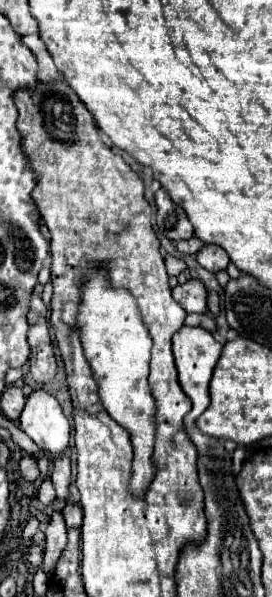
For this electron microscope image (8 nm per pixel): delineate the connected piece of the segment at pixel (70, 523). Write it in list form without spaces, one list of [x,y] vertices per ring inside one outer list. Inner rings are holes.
[[[68,502],[66,506],[64,506],[64,518],[66,518],[66,526],[68,528],[80,528],[80,524],[82,524],[82,506],[80,506],[80,502]]]

